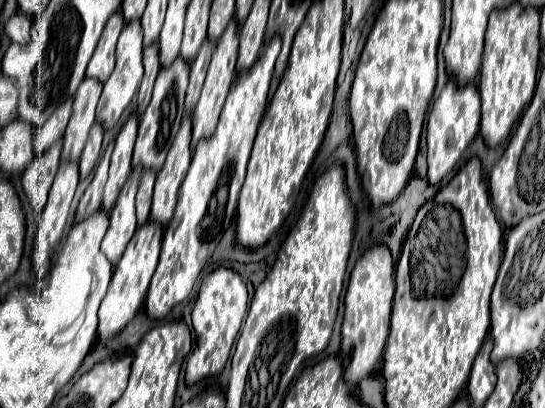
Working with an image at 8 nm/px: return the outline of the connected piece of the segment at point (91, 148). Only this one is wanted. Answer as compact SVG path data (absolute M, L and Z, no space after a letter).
M96 122L90 130L90 136L88 136L88 142L84 146L84 152L82 152L82 158L80 158L80 178L84 180L96 166L98 158L100 158L100 152L102 152L102 136L104 136L104 128Z

